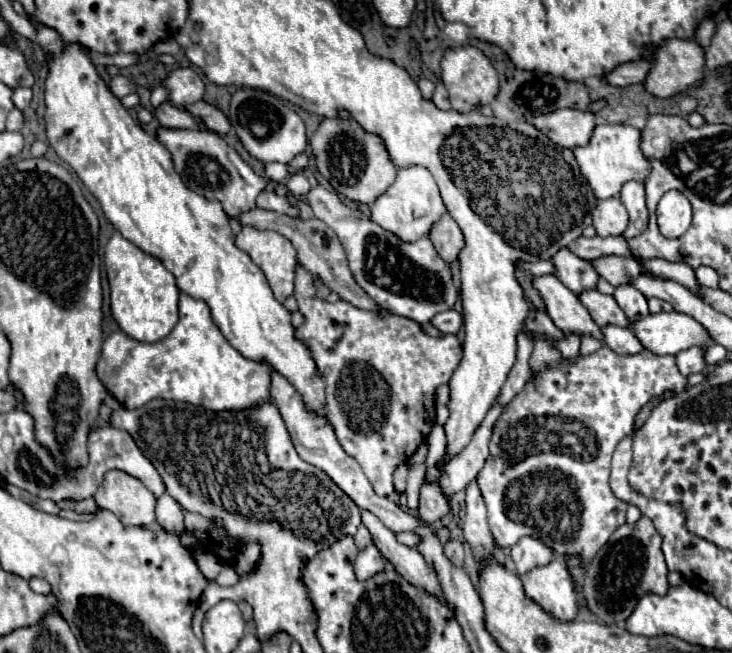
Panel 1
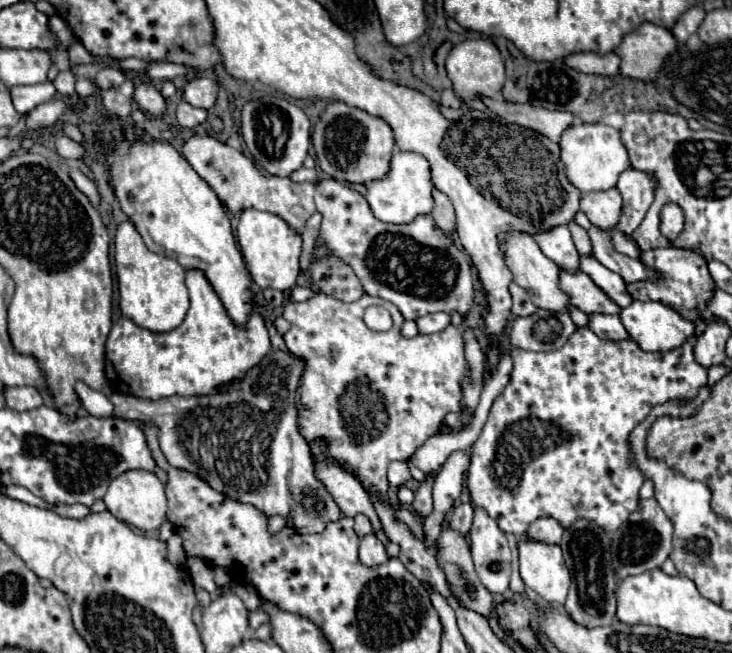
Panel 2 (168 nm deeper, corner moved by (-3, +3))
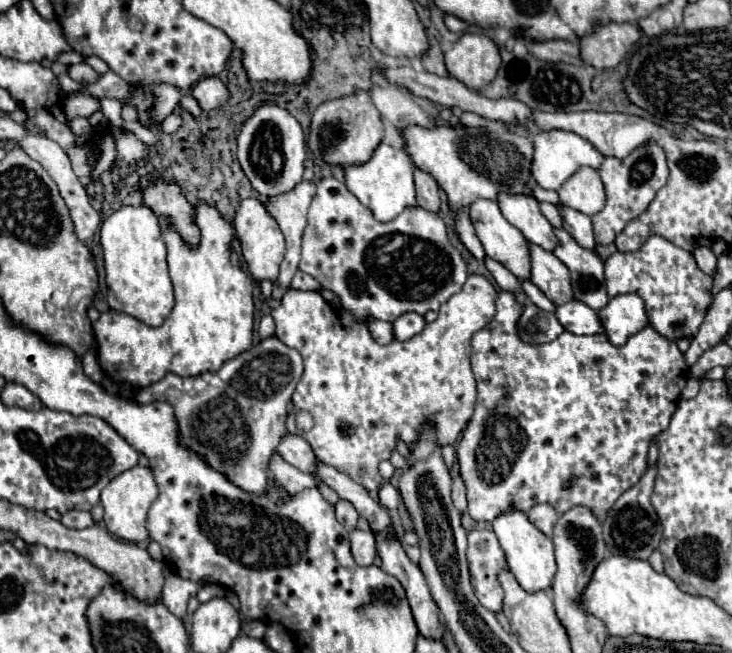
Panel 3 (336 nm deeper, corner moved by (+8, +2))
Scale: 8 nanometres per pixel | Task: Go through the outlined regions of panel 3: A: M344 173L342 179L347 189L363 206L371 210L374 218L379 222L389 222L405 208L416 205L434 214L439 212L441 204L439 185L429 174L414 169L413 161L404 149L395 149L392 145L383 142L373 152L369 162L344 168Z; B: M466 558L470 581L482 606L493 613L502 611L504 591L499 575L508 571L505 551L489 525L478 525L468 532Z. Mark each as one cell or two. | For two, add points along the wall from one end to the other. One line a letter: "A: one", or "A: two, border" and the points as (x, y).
A: two, border (414, 169), (413, 184), (416, 204)
B: one

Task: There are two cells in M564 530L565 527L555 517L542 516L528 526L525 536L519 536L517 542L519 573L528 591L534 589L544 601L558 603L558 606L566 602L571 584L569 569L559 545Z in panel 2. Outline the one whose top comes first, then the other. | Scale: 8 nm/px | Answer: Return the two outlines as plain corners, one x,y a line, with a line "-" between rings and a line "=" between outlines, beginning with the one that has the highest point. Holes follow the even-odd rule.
542,516
528,526
525,536
532,541
544,544
559,544
564,530
565,527
562,527
555,517
=
519,536
517,549
519,553
519,573
528,591
531,592
534,589
544,601
558,603
558,606
566,602
571,578
560,545
544,544
539,541
532,541
526,536

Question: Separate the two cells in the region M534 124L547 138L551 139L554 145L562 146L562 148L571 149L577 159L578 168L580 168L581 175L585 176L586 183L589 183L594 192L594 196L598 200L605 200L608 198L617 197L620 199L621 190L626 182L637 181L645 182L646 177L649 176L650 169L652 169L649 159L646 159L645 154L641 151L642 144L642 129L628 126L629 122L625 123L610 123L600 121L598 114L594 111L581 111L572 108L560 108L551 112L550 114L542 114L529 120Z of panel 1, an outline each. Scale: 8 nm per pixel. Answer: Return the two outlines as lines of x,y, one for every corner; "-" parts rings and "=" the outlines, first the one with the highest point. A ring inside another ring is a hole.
560,108
550,114
542,114
529,120
554,145
574,150
590,143
593,129
600,118
594,111
581,111
572,108
=
600,121
598,126
593,129
593,135
591,141
586,146
574,148
572,151
577,159
578,168
580,168
581,175
585,176
586,183
589,183
591,189
594,192
594,196
598,200
605,200
608,198
617,197
620,199
621,190
626,182
637,181
645,182
646,177
649,176
650,169
652,169
649,159
646,159
645,154
641,151
642,144
642,129
638,125
638,128
628,126
629,122
625,123
610,123

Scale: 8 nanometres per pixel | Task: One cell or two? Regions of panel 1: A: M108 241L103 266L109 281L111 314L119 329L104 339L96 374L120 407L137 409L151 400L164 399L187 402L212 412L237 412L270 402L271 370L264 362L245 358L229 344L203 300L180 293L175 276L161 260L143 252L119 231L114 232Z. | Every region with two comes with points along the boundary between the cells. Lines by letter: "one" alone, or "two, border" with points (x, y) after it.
A: two, border (180, 293), (177, 321), (172, 330), (161, 339), (151, 342), (140, 341), (119, 329)

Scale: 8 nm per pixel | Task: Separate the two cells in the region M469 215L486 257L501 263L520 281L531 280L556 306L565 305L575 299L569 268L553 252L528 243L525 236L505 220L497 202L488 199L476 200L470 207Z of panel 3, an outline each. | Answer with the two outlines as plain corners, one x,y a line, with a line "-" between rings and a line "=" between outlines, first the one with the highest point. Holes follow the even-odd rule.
488,199
476,200
470,207
469,215
486,257
492,258
507,268
520,281
531,279
531,252
527,239
515,226
505,220
498,203
=
529,243
531,252
531,282
556,304
565,305
575,299
569,268
553,254

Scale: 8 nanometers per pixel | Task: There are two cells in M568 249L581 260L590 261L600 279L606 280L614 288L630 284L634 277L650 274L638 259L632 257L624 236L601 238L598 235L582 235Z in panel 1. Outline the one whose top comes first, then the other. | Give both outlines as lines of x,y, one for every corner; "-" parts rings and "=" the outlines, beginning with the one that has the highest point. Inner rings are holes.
595,235
594,237
579,236
568,246
572,254
585,261
591,261
601,256
618,255
632,256
629,250
627,239
624,236
609,236
601,238
=
601,256
591,260
590,264
599,274
600,279
606,280
614,288
630,284
634,277
650,274
642,267
640,261
632,256

